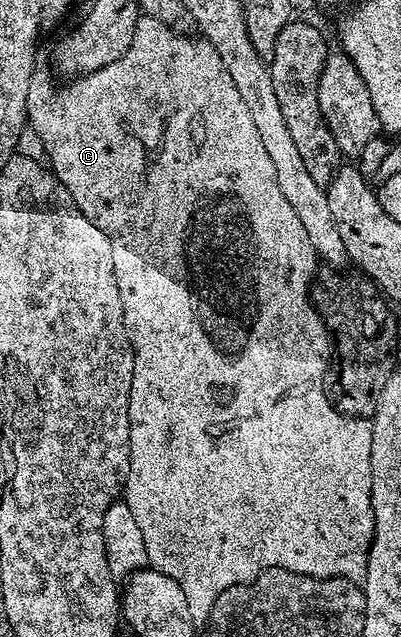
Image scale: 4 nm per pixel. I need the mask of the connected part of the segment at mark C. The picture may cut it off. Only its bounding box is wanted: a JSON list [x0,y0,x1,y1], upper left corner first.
[26,17,374,621]

